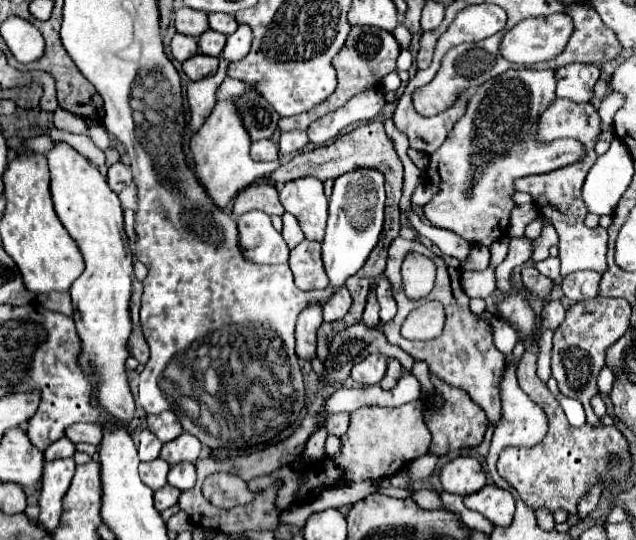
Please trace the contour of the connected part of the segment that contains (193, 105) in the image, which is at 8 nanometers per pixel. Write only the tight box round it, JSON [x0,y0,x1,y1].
[186,59,230,131]

